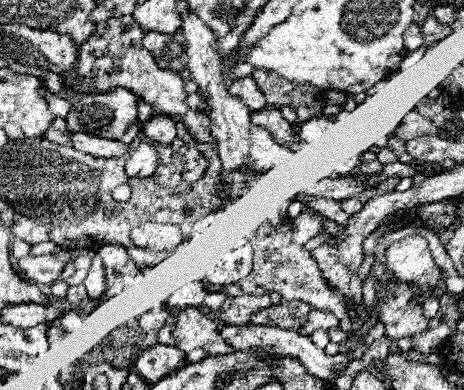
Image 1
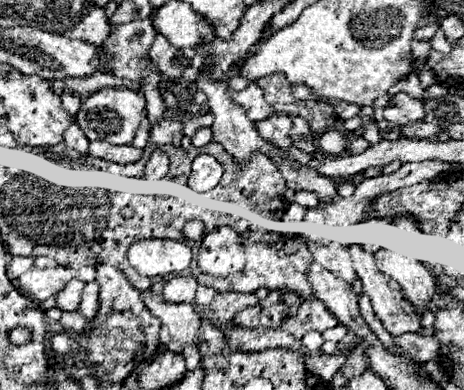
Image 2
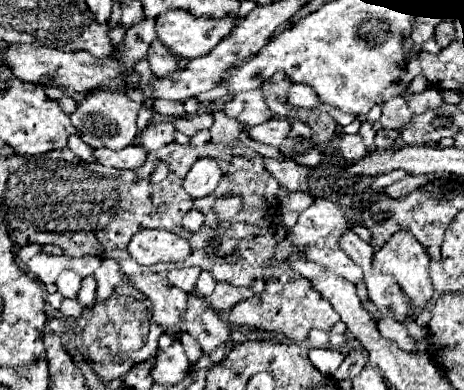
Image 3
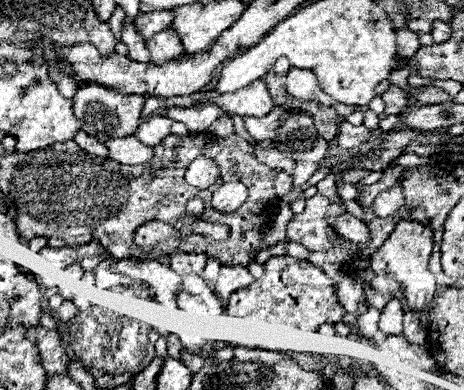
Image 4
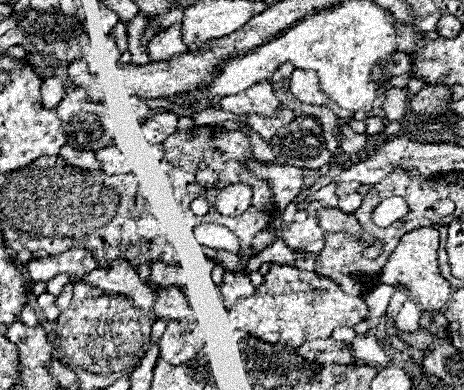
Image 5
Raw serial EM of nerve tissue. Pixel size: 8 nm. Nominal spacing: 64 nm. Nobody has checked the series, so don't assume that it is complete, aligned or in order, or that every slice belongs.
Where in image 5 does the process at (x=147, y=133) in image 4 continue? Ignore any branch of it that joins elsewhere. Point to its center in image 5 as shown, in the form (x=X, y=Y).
(x=155, y=129)

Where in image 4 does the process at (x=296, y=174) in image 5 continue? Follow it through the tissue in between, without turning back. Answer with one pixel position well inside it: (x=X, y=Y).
(x=285, y=181)

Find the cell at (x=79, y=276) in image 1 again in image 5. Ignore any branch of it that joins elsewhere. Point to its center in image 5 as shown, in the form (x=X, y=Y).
(x=55, y=286)

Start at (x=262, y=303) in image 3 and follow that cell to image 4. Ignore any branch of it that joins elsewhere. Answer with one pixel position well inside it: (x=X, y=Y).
(x=294, y=299)

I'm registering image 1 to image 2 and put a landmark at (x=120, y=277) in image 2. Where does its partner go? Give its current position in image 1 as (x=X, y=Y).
(x=119, y=257)

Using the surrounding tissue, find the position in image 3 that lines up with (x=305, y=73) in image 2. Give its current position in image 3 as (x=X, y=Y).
(x=308, y=79)

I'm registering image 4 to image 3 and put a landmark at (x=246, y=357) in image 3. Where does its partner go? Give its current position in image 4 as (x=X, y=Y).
(x=242, y=367)

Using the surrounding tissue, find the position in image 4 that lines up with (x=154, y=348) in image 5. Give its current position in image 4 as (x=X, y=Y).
(x=164, y=351)

